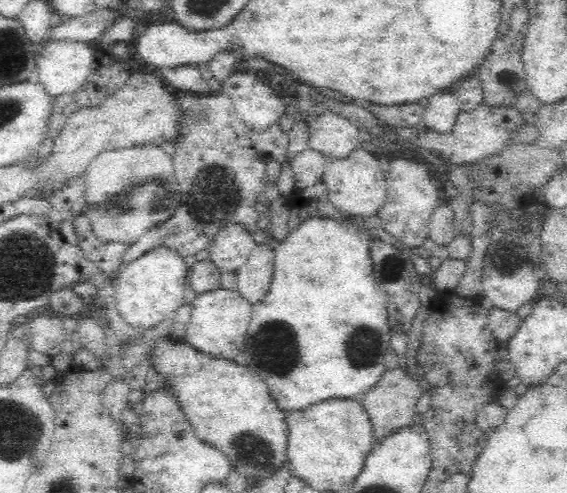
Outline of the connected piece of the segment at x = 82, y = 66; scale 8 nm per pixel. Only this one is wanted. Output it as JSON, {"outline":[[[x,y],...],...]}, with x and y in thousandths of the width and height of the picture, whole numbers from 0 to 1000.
{"outline":[[[99,83],[63,110],[69,120],[69,168],[88,193],[132,189],[152,170],[171,105],[153,85]]]}

